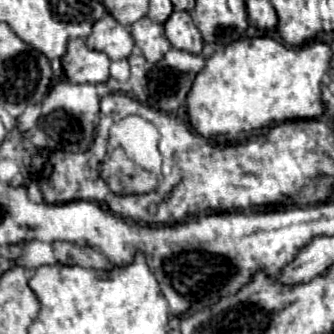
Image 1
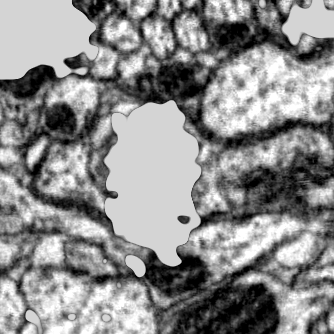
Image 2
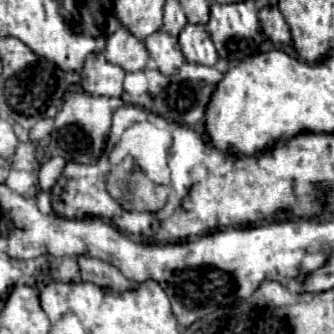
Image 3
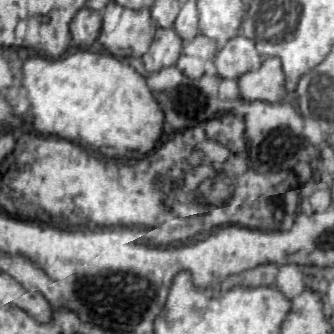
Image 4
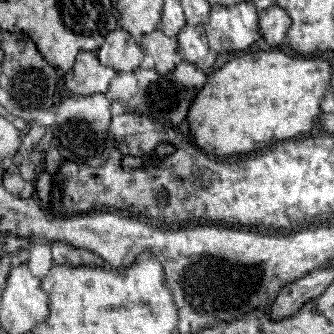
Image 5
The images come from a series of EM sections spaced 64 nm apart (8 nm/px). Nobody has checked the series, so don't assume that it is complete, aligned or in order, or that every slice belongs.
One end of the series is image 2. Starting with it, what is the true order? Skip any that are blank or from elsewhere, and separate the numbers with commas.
2, 3, 1, 4, 5

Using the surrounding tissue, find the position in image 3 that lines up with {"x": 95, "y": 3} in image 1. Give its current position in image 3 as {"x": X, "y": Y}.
{"x": 109, "y": 15}

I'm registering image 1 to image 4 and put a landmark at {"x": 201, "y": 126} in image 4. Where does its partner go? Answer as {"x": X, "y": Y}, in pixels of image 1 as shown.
{"x": 143, "y": 108}

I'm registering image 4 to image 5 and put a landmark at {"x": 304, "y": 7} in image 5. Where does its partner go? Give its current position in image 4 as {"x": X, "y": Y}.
{"x": 56, "y": 7}

